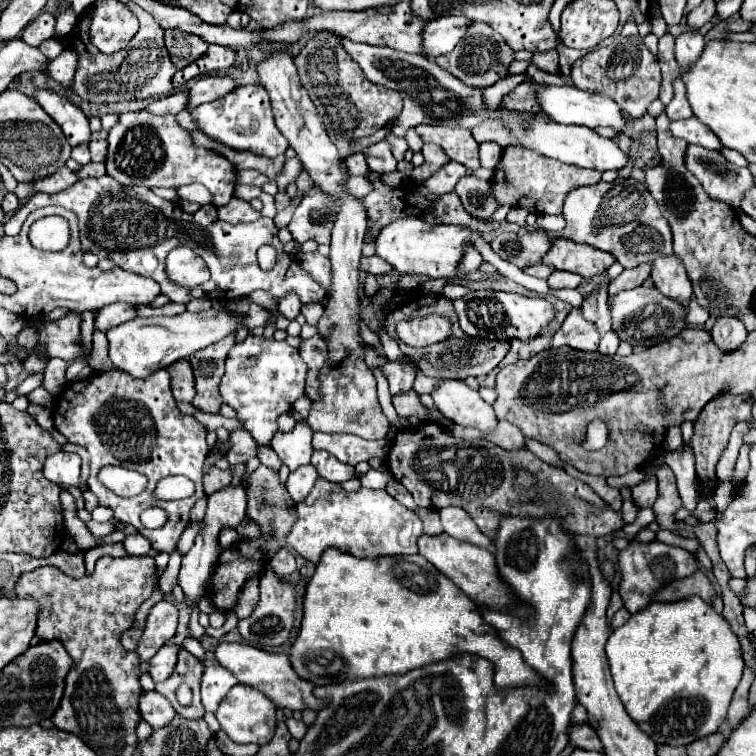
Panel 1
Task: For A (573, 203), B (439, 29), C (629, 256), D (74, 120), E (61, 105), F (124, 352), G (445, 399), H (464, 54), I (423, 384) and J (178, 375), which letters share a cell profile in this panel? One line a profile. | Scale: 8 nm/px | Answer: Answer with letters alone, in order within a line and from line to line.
A C
B
D E
F
G
H
I
J

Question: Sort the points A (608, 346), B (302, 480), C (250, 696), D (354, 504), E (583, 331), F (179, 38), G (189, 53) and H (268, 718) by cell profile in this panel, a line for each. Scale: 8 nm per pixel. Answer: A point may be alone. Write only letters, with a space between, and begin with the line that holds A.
A
B
C H
D
E
F G

